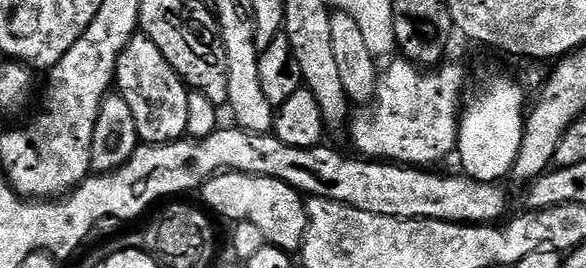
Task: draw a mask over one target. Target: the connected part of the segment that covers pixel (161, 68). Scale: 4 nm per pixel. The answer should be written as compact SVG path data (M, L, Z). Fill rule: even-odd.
M144 31L137 32L127 47L126 61L132 64L132 77L136 80L134 89L144 100L146 117L152 120L152 129L157 133L155 136L160 139L179 139L187 134L192 114L190 89L184 86L179 71L168 62L169 54L160 50L161 42L157 41L151 41Z

